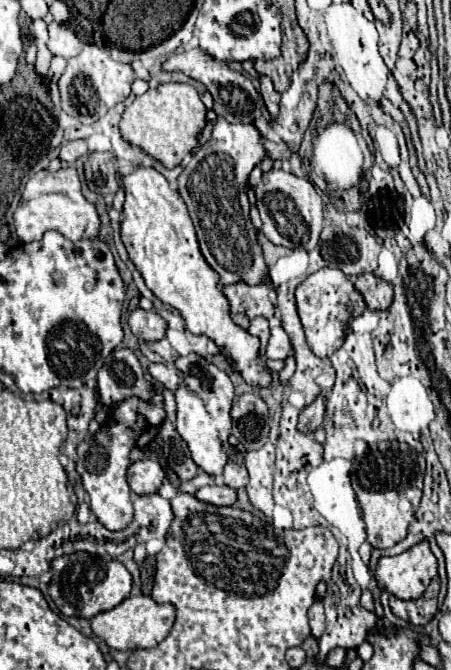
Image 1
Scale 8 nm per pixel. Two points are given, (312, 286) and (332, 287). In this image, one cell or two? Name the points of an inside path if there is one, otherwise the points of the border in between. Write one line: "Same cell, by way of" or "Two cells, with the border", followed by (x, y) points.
Same cell, by way of (322, 283)

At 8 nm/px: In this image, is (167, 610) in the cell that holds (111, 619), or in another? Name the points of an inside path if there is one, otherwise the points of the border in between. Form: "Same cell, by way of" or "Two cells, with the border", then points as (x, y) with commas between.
Same cell, by way of (138, 617)

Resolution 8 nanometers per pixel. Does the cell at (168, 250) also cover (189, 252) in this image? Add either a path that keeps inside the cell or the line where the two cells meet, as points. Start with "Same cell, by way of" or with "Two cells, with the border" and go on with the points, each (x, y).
Same cell, by way of (179, 251)

